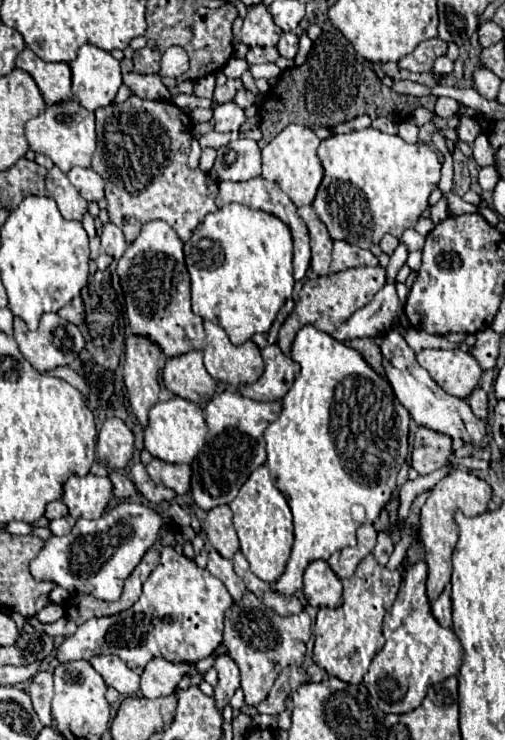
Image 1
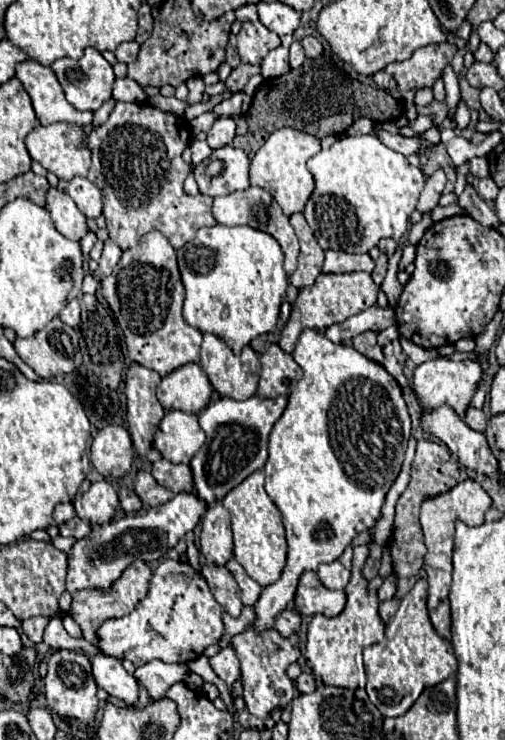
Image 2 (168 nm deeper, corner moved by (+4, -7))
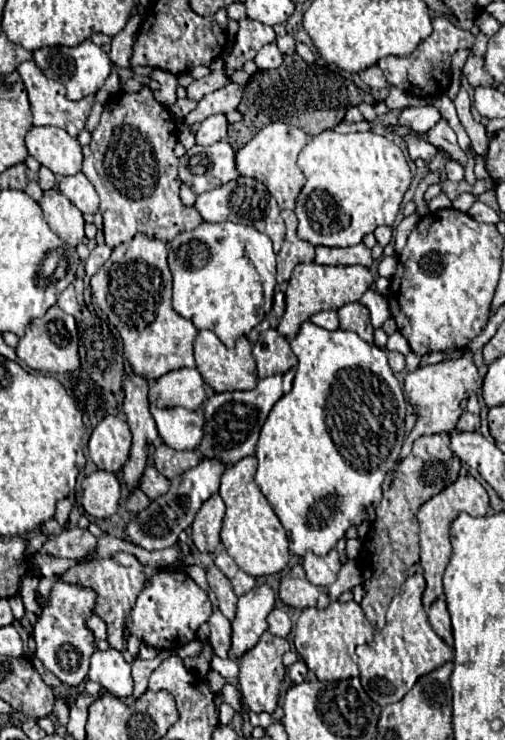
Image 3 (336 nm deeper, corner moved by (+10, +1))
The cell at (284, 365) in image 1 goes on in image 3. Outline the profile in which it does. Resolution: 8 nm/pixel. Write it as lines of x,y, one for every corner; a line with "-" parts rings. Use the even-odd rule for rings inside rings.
267,329
259,341
253,345
253,357
257,361
259,379
271,375
283,375
297,365
297,357
291,351
285,337
281,337
275,329

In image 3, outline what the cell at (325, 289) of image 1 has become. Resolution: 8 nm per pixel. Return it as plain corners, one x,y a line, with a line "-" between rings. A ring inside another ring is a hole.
301,263
293,269
289,279
289,287
285,291
285,315
279,321
277,331
287,339
295,339
299,325
307,321
311,315
327,309
341,309
347,303
355,303
361,295
373,285
373,275
363,265
347,265
347,267
333,267
333,265
317,265
317,263

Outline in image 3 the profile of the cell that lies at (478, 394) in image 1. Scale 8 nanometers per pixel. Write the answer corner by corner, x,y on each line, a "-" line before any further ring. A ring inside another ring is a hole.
463,411
463,415
459,417
459,423
457,423
457,429
459,431
477,431
479,429
479,415

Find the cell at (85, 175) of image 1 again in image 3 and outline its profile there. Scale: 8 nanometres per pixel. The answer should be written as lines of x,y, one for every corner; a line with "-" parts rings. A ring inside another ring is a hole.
83,173
63,177
59,183
59,189
79,211
83,211
83,213
95,213
97,211
97,207
99,207
97,191

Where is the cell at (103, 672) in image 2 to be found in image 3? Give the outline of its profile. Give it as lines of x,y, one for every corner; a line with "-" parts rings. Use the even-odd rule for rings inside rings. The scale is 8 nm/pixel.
115,649
95,651
91,657
89,679
101,683
109,693
117,697
129,697
133,693
131,667
123,659
123,653

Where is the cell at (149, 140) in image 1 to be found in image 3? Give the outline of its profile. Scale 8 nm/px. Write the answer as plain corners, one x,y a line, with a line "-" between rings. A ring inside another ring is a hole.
149,87
139,93
121,91
117,95
121,97
105,105
89,143
99,175
95,191
101,197
99,211
103,215
105,243
117,247
123,241
131,241
137,233
169,243
177,233
193,231
203,223
199,211
183,205
179,197
179,159
173,155
177,121
167,107
155,101

